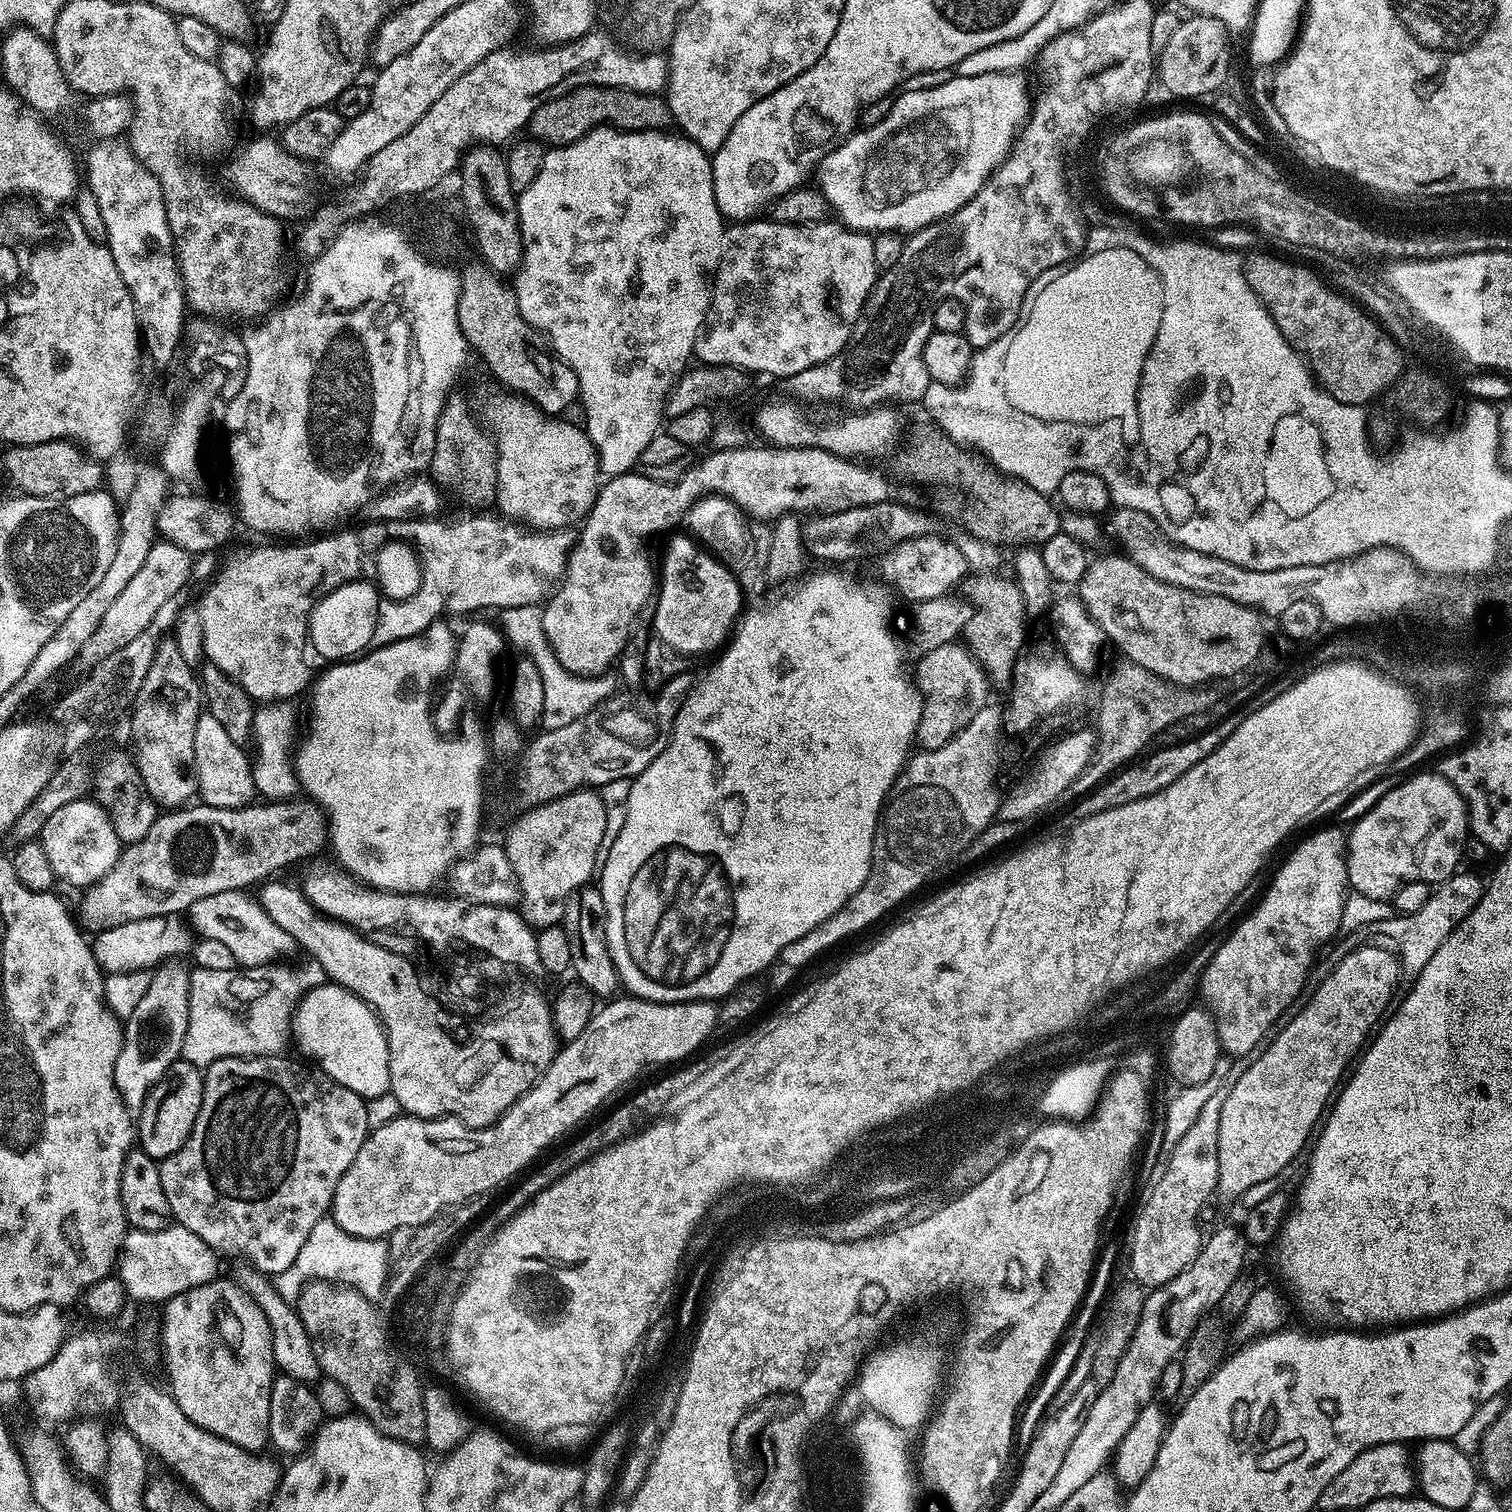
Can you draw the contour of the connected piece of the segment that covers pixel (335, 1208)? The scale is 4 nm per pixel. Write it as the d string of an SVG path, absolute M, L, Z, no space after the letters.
M631 994L622 996L609 999L605 1008L603 1005L593 1012L592 1021L586 1030L557 1051L552 1065L544 1071L542 1078L538 1078L536 1085L522 1094L522 1098L518 1098L518 1102L514 1102L514 1106L503 1112L490 1127L471 1128L455 1118L423 1120L401 1114L385 1125L371 1129L362 1142L362 1150L358 1150L358 1158L350 1162L350 1170L346 1170L346 1174L342 1174L342 1182L338 1182L330 1209L331 1219L348 1235L358 1239L379 1240L390 1237L391 1232L399 1228L411 1230L430 1222L430 1218L437 1216L442 1209L462 1204L474 1198L474 1194L491 1193L491 1188L506 1183L511 1176L519 1177L539 1152L547 1153L553 1147L551 1144L559 1136L567 1137L567 1132L575 1124L583 1125L583 1120L603 1100L610 1099L623 1084L630 1083L647 1064L687 1061L684 1059L691 1052L698 1051L704 1039L718 1027L717 1005L706 1000L663 1004L639 1000Z

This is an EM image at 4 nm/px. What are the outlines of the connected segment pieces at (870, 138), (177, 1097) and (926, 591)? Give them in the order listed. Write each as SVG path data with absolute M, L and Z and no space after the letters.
M1020 70L1013 72L991 72L990 74L978 74L974 78L962 78L953 75L950 82L942 82L942 86L933 88L923 88L913 92L904 90L891 101L892 109L877 122L873 128L857 130L848 136L829 156L823 160L818 169L818 187L827 198L831 209L837 212L839 219L849 228L857 229L861 232L875 234L877 232L898 232L901 234L911 234L920 231L928 224L934 224L945 217L955 214L978 190L984 183L989 180L992 173L1000 167L1004 159L1007 158L1012 150L1013 143L1020 131L1024 127L1030 115L1030 98L1028 102L1028 80L1024 77L1025 73Z
M183 1058L175 1060L170 1070L149 1088L148 1097L138 1110L139 1151L150 1154L150 1158L158 1162L170 1158L170 1154L190 1138L190 1130L194 1130L194 1118L198 1118L198 1106L202 1106L203 1089L203 1071Z
M932 535L912 537L901 544L895 544L879 557L880 572L885 582L893 584L897 594L905 596L908 602L949 595L953 591L951 588L956 583L957 587L969 575L966 558L962 558L962 550L958 550L956 543Z

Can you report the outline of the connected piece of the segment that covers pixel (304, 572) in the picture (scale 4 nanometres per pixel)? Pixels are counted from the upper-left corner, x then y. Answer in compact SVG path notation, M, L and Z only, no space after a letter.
M336 530L331 534L321 535L311 542L300 542L297 548L248 548L245 552L240 552L237 556L232 556L220 568L220 573L212 580L212 585L204 592L204 597L198 600L200 617L202 618L202 638L204 639L204 654L211 663L217 664L220 669L231 676L233 680L246 690L246 694L252 697L256 702L288 702L299 692L309 691L310 685L314 680L312 668L308 665L308 660L304 657L305 650L309 647L308 619L311 618L311 612L315 604L319 602L321 596L330 594L337 590L344 583L354 580L352 568L354 568L354 540L350 538L350 530Z

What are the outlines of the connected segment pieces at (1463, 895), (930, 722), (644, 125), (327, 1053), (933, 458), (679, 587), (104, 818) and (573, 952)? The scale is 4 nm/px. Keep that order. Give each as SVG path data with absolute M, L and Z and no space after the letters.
M1457 870L1450 879L1439 885L1433 891L1430 902L1426 902L1426 906L1422 906L1422 910L1418 910L1412 916L1393 914L1388 920L1370 922L1370 926L1362 926L1353 932L1344 932L1313 963L1311 970L1308 971L1308 981L1311 984L1322 986L1322 982L1331 974L1334 966L1338 966L1338 962L1342 962L1342 958L1346 958L1344 952L1350 954L1365 946L1381 948L1389 952L1400 963L1401 973L1405 977L1415 978L1418 974L1422 974L1422 970L1426 970L1426 962L1430 962L1430 958L1434 958L1434 950L1438 950L1438 946L1442 946L1442 942L1446 942L1446 938L1450 938L1453 930L1464 921L1484 893L1486 884L1483 878L1481 880L1480 877L1464 871Z
M953 642L937 646L930 654L919 657L916 663L914 683L924 700L922 718L916 727L916 740L921 749L946 746L989 703L990 685L980 664L973 659L963 643Z
M588 84L543 103L531 115L526 128L530 130L529 135L533 139L548 146L559 147L584 136L589 128L611 126L623 128L626 132L654 132L667 129L672 123L672 112L663 95Z
M325 982L300 999L292 1016L292 1034L294 1044L300 1047L299 1055L334 1078L334 1082L346 1086L346 1090L354 1090L365 1101L390 1092L390 1050L384 1025L371 1004L340 984Z
M932 426L929 432L913 434L912 441L900 452L900 468L906 479L913 480L924 488L933 488L932 500L940 504L942 511L949 512L952 516L964 512L963 531L982 542L997 546L1039 546L1061 532L1057 507L1052 506L1048 501L1051 499L1045 493L1034 490L1034 486L1016 479L1015 476L1007 476L1006 473L998 471L979 451L954 442L945 432L941 432L939 427Z
M683 535L671 537L673 540L669 542L668 553L664 556L664 572L662 568L658 595L655 597L655 635L669 650L681 657L715 653L729 639L741 615L742 591L727 565L721 564L691 535Z
M92 798L66 802L66 806L61 806L55 814L50 814L50 818L46 818L46 826L42 826L38 843L45 851L55 879L60 882L65 880L79 890L97 884L112 869L114 862L118 862L122 851L114 822L110 822L103 806Z
M585 886L573 892L566 902L562 926L566 930L566 938L570 938L571 971L576 972L575 979L589 988L597 998L615 997L616 988L621 987L620 975L616 973L610 958L606 938L606 902L602 902L599 887Z

